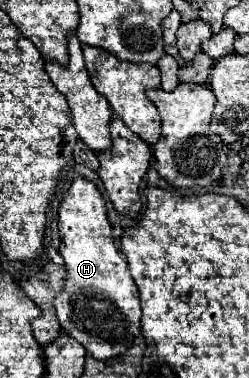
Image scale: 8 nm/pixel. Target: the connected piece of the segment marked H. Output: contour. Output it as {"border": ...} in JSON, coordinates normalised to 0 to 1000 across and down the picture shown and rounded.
{"border":[[[297,463],[289,489],[257,511],[257,526],[233,553],[233,616],[241,616],[241,659],[233,669],[257,680],[257,706],[265,706],[265,738],[249,770],[217,791],[225,833],[249,860],[249,870],[297,892],[337,923],[402,950],[434,955],[450,944],[490,939],[522,913],[546,886],[562,886],[562,791],[554,791],[554,759],[514,717],[506,680],[498,669],[458,648],[450,632],[450,601],[426,574],[426,532],[410,526],[402,505],[386,489],[329,463]]]}

